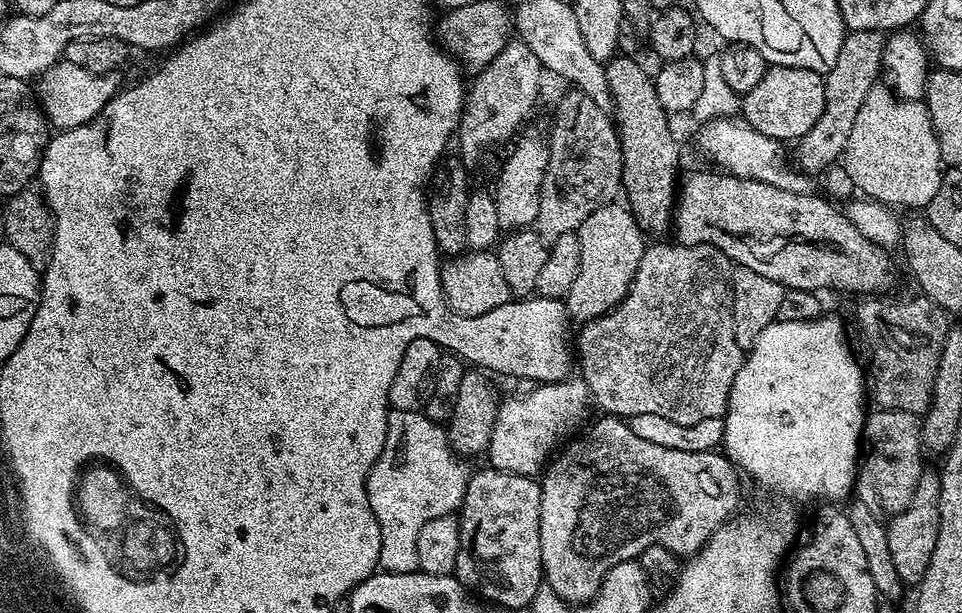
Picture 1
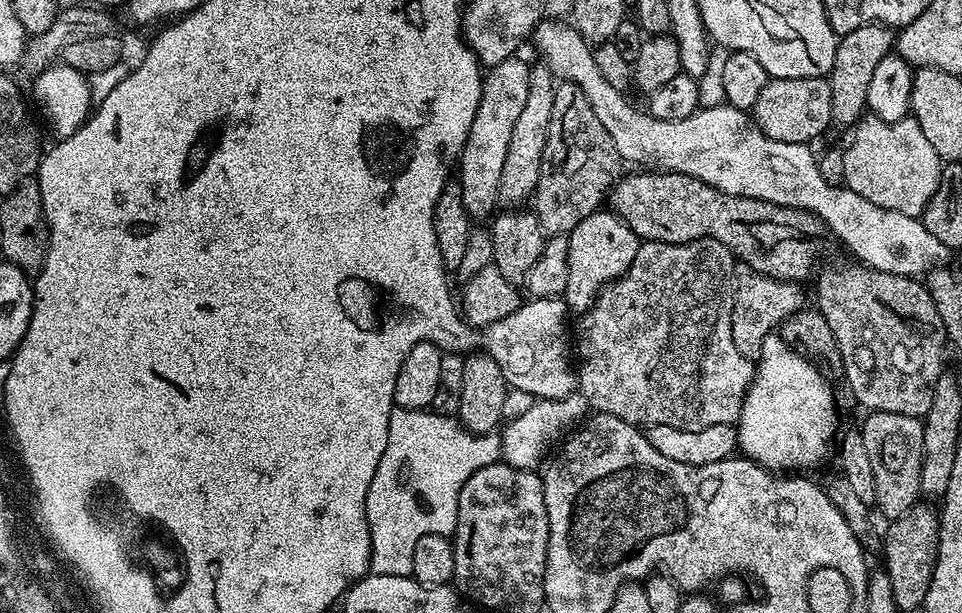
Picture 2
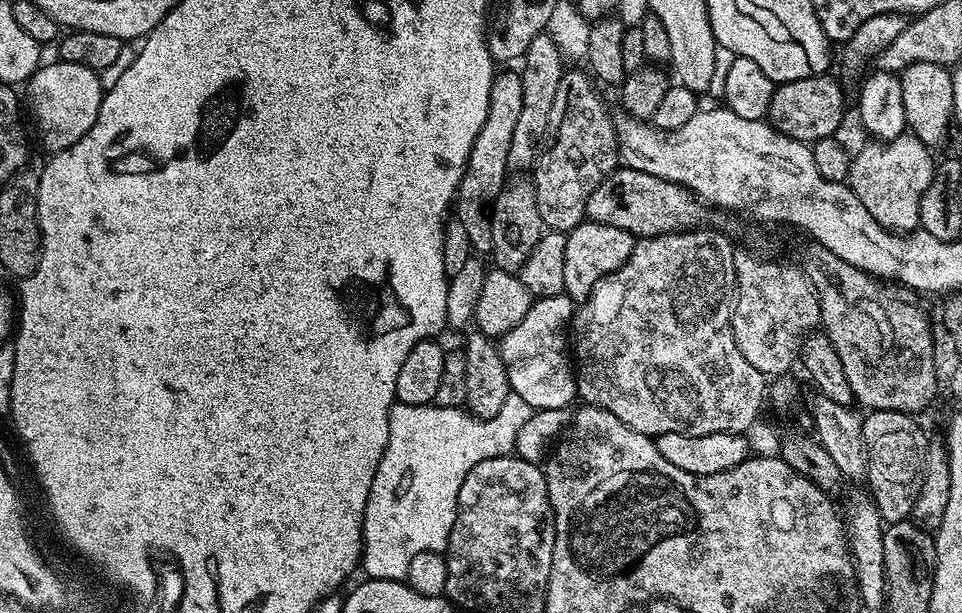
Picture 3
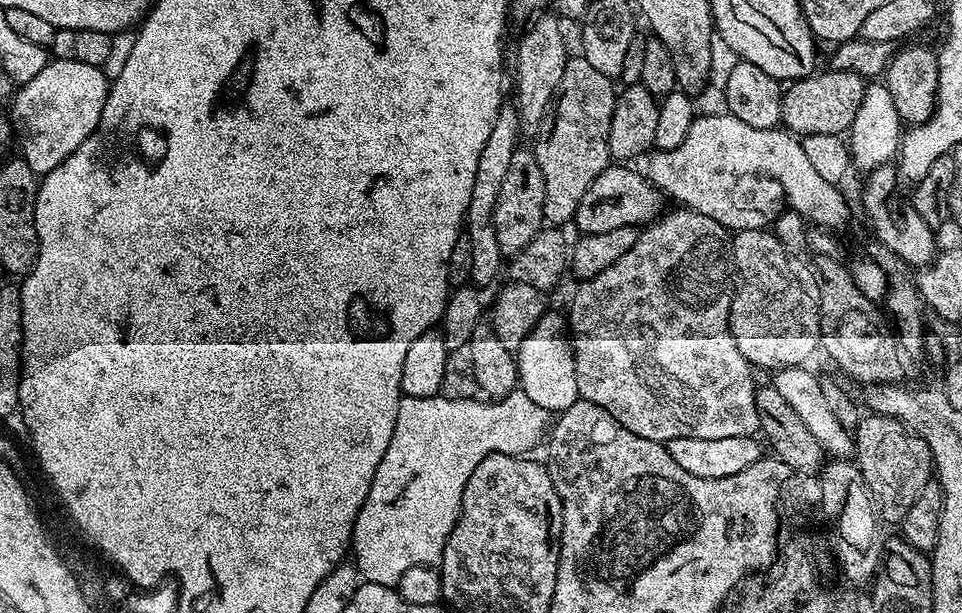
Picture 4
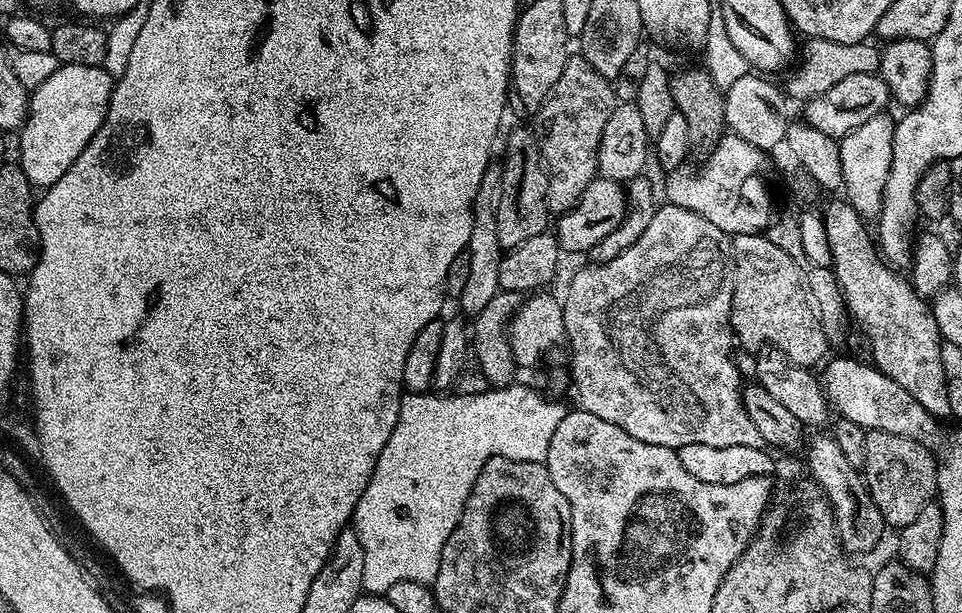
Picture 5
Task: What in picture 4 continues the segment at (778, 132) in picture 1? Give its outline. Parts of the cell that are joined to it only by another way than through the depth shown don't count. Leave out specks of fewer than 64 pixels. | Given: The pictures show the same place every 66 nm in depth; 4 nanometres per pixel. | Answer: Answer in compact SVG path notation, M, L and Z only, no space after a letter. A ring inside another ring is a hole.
M820 70L811 76L803 76L801 80L791 81L780 97L780 124L800 138L810 134L839 136L847 133L854 122L854 114L858 114L858 108L862 106L865 87L865 77L831 70Z

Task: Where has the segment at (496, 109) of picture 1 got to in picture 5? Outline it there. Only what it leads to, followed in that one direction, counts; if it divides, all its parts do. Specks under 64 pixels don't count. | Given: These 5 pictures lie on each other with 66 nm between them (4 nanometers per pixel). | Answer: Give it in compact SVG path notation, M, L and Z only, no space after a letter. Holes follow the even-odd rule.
M499 163L488 164L478 194L472 203L472 233L466 249L470 278L466 278L466 286L458 298L458 304L460 304L461 310L468 315L468 318L475 318L482 310L486 310L490 298L494 298L497 292L501 291L498 282L498 266L500 265L502 249L496 233L496 211L500 197L500 169Z

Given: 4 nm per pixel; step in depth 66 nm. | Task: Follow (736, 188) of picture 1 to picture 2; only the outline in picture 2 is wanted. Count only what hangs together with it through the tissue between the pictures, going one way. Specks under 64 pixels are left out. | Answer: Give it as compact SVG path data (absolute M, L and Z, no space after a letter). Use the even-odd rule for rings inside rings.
M636 170L633 176L621 175L611 193L610 204L617 216L620 216L634 230L641 241L653 240L667 244L685 244L702 238L714 238L730 250L737 261L775 280L804 282L817 271L820 256L824 250L824 240L828 232L823 222L813 212L804 212L800 208L783 208L765 200L755 200L749 196L735 196L719 192L698 178L690 178L681 172L663 170Z

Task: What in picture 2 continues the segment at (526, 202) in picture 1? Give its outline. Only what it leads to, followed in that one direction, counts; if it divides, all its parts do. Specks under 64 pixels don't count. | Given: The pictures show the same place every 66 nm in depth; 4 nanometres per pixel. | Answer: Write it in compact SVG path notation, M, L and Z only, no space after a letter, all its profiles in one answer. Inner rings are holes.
M543 62L529 67L530 90L526 94L526 106L518 122L514 122L514 134L510 134L510 150L506 150L506 162L502 165L499 203L504 206L520 206L524 199L531 197L538 186L542 154L548 137L550 114L554 114L554 94L558 83L548 65Z

